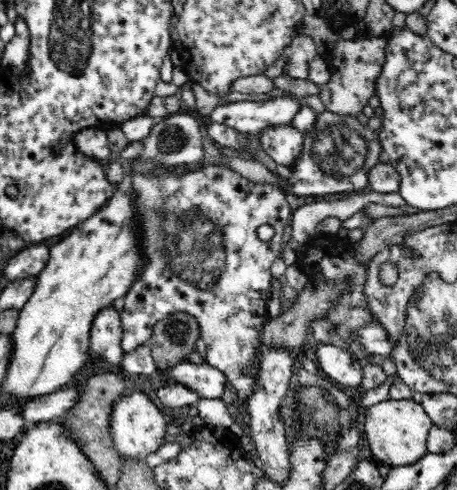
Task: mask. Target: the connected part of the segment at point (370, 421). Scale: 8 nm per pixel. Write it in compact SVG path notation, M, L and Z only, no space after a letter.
M388 398L366 410L363 434L368 440L371 453L376 458L391 467L410 466L420 458L424 458L426 454L430 454L426 449L426 438L433 424L433 420L421 403L416 403L413 398L406 398L406 400Z

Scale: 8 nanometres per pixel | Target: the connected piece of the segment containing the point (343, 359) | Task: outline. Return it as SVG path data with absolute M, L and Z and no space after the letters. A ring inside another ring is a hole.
M315 344L315 350L314 357L319 362L318 368L324 371L328 380L346 387L361 385L362 365L354 357L333 345Z

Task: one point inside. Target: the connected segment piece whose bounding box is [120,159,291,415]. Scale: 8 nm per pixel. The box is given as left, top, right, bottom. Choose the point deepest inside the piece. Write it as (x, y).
(203, 256)

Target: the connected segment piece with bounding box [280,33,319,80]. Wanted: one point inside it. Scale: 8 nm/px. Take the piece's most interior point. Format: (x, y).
(302, 50)

